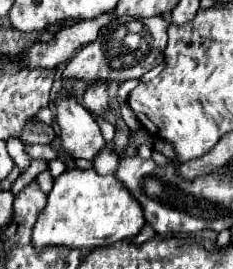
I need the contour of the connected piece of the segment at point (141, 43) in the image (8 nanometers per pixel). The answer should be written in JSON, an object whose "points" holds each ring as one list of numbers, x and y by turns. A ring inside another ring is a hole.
{"points":[[116,17,108,25,104,25,98,33,98,37,84,45,68,63,64,69,66,77,78,77,84,81,96,81,96,79,108,79,108,81,128,81,128,79,140,79,144,73,154,69,158,61,164,57,166,49,166,29,168,23,160,17]]}

